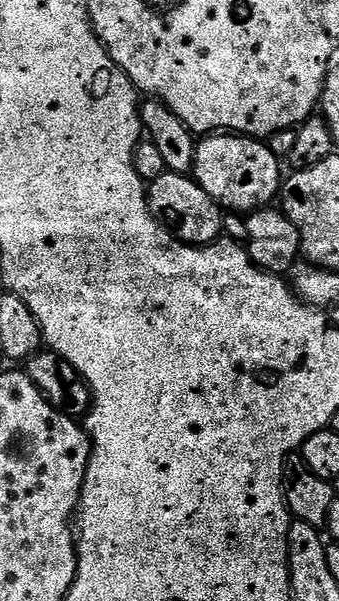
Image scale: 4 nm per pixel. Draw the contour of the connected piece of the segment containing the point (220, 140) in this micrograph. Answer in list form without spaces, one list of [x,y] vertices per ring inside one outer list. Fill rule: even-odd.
[[[215,132],[198,142],[192,177],[226,212],[249,215],[269,207],[279,197],[284,173],[283,163],[265,141],[241,134]]]

